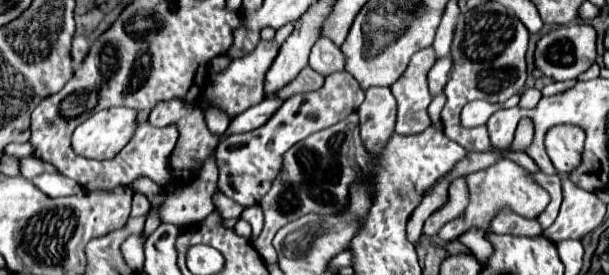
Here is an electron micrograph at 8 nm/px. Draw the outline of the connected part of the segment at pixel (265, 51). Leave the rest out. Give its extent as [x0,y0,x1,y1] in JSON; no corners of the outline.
[204,24,292,120]

